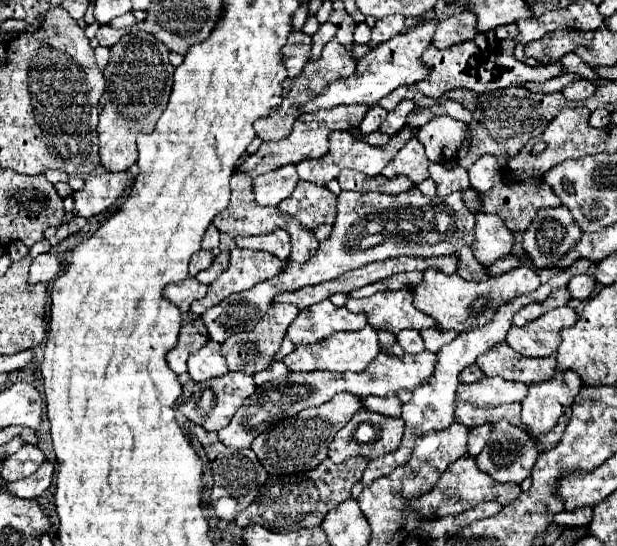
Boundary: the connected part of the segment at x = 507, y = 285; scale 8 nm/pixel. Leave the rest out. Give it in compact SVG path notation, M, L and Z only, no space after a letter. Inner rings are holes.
M519 267L499 277L489 277L485 281L465 281L457 273L445 275L441 271L425 271L423 281L413 289L415 295L415 307L423 311L425 315L433 317L437 321L437 327L441 331L471 331L477 327L483 327L487 321L491 321L493 313L505 305L507 301L527 295L535 291L541 285L541 277L531 267Z

